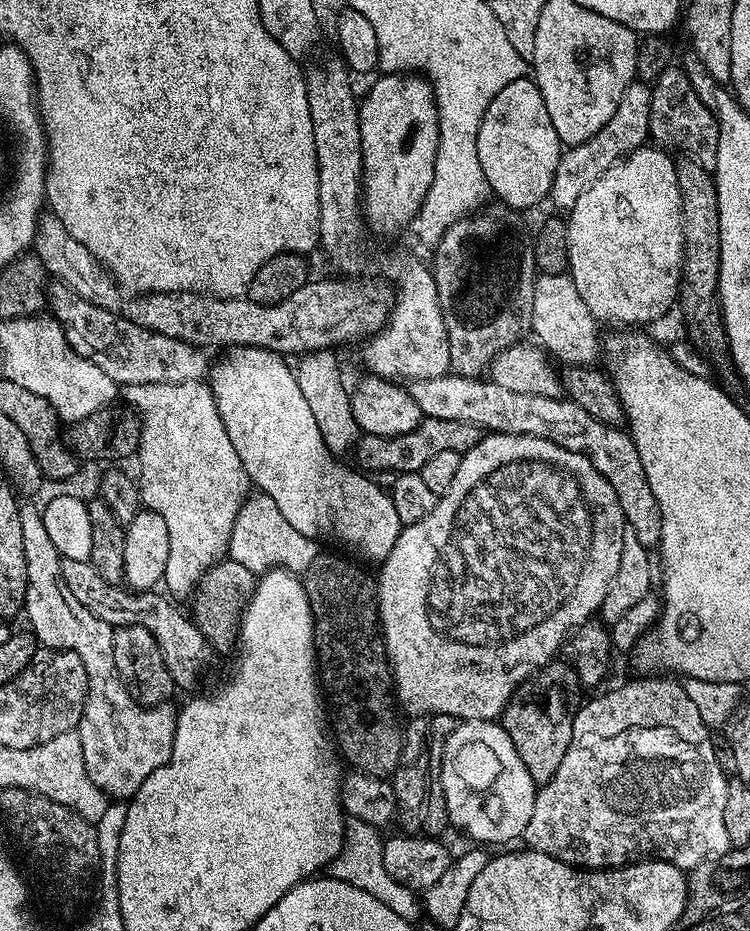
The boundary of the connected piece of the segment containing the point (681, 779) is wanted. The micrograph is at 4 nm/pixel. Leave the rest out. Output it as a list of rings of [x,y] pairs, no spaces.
[[[614,686],[609,687],[607,690],[602,692],[601,696],[594,697],[589,704],[584,704],[580,709],[578,707],[575,709],[572,718],[572,737],[570,738],[570,746],[566,750],[566,758],[562,758],[562,766],[558,766],[558,770],[554,774],[554,778],[550,778],[550,782],[548,784],[539,785],[536,793],[536,801],[534,802],[534,814],[530,814],[530,822],[526,822],[526,830],[524,831],[524,835],[522,837],[523,843],[528,843],[525,845],[527,845],[527,847],[533,852],[550,854],[550,858],[558,858],[562,862],[572,864],[576,868],[622,868],[626,864],[635,864],[637,860],[649,859],[665,860],[666,862],[670,862],[679,868],[691,870],[697,868],[697,866],[699,866],[699,864],[702,862],[706,862],[707,860],[716,860],[722,854],[726,854],[733,847],[733,845],[730,842],[730,834],[726,834],[726,822],[724,819],[722,819],[722,810],[726,810],[726,790],[728,789],[729,777],[727,775],[724,776],[723,770],[720,769],[720,760],[718,757],[716,757],[716,748],[714,745],[712,745],[712,736],[713,733],[702,722],[702,714],[697,714],[696,748],[680,748],[680,756],[676,756],[676,750],[674,750],[674,756],[670,756],[670,752],[668,752],[668,754],[664,754],[664,756],[658,756],[658,758],[614,758],[614,744],[616,744],[616,742],[614,742]]]

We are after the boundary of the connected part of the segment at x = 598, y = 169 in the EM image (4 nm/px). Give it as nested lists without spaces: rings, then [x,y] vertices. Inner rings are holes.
[[[633,82],[626,90],[626,94],[622,94],[622,102],[618,102],[618,110],[614,110],[614,118],[610,118],[610,122],[606,122],[606,126],[602,126],[602,130],[598,130],[594,138],[573,148],[565,147],[561,151],[552,183],[551,203],[556,203],[558,207],[564,208],[563,210],[571,210],[578,202],[578,198],[582,198],[588,187],[598,182],[598,178],[602,178],[602,174],[606,174],[610,166],[645,147],[649,139],[652,89],[647,83],[645,85],[640,83]]]

